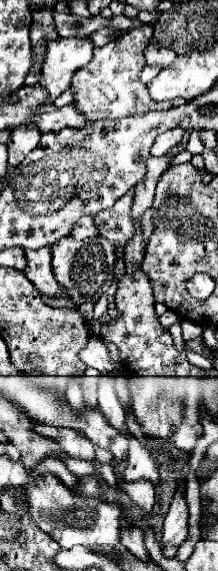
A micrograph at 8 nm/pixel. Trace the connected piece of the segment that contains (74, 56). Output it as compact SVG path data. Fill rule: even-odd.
M90 39L48 41L42 77L38 81L38 85L42 85L48 91L46 103L54 103L54 99L70 87L72 73L78 67L88 65L88 61L92 59L92 49L94 45Z

